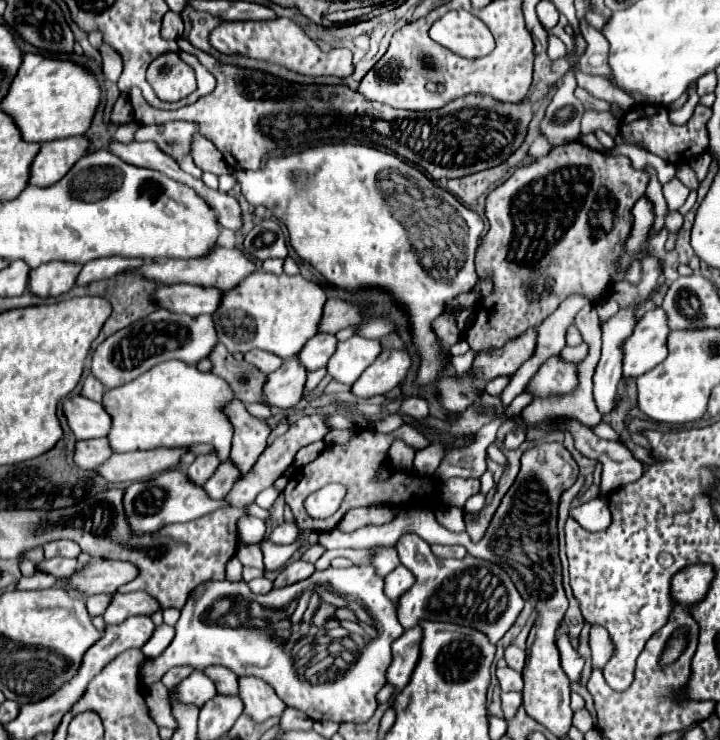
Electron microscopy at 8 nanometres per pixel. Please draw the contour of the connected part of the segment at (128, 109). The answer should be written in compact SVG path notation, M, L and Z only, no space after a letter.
M121 94L114 104L111 121L116 124L124 124L132 119L132 105L128 97Z

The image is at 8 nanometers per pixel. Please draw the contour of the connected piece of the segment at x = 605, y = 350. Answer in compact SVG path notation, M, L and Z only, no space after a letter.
M636 306L620 308L610 320L602 322L602 356L594 374L594 400L602 414L614 408L616 388L622 380L622 342L636 326Z

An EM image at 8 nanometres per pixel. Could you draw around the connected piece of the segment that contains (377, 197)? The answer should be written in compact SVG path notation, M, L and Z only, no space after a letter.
M322 144L292 156L268 158L266 166L258 170L258 176L256 172L242 172L240 186L242 192L246 188L244 196L252 206L266 206L274 212L274 216L288 228L294 252L312 264L328 282L346 290L356 290L356 286L382 286L392 292L392 296L408 310L414 328L414 344L422 358L418 384L432 382L444 366L444 356L430 324L444 312L444 304L450 298L470 292L478 282L474 250L484 230L482 218L462 206L450 192L430 182L418 168L408 166L394 154L364 144Z

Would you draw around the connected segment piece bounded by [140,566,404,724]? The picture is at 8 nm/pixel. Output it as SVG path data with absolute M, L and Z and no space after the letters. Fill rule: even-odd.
M352 566L352 568L328 568L328 570L322 570L322 572L314 572L310 578L306 580L300 580L298 584L292 584L292 586L286 586L286 588L274 588L272 592L268 594L252 594L248 584L244 580L240 582L230 582L230 580L222 580L222 582L204 582L200 584L186 600L184 608L180 610L180 620L176 622L176 636L174 640L170 642L170 646L156 658L148 658L140 664L140 680L144 686L150 686L154 682L158 682L170 668L174 666L182 666L182 664L188 664L192 666L194 670L204 670L206 666L212 666L212 664L222 664L230 670L234 670L238 676L242 674L258 674L258 678L264 678L272 688L274 692L278 694L278 698L288 704L288 706L294 706L298 710L302 710L304 714L308 714L308 718L312 720L332 720L332 722L352 722L352 724L362 724L362 722L368 722L376 708L378 708L378 700L376 700L376 694L378 690L386 684L386 670L392 662L392 648L390 644L402 636L404 628L400 626L398 622L398 616L396 616L396 602L392 602L386 594L384 594L384 578L376 574L376 568L374 566ZM324 582L330 582L334 590L338 590L340 594L350 594L358 600L362 600L364 608L368 610L368 614L372 616L374 620L374 628L378 630L378 638L370 640L358 654L356 662L348 668L346 674L342 674L338 680L334 682L324 682L324 684L310 684L306 680L302 680L294 668L294 662L292 662L292 656L286 652L286 642L282 642L282 638L278 638L278 632L276 632L276 618L274 618L274 612L280 612L282 608L288 608L294 600L300 598L300 594L314 586L314 584L324 584Z

